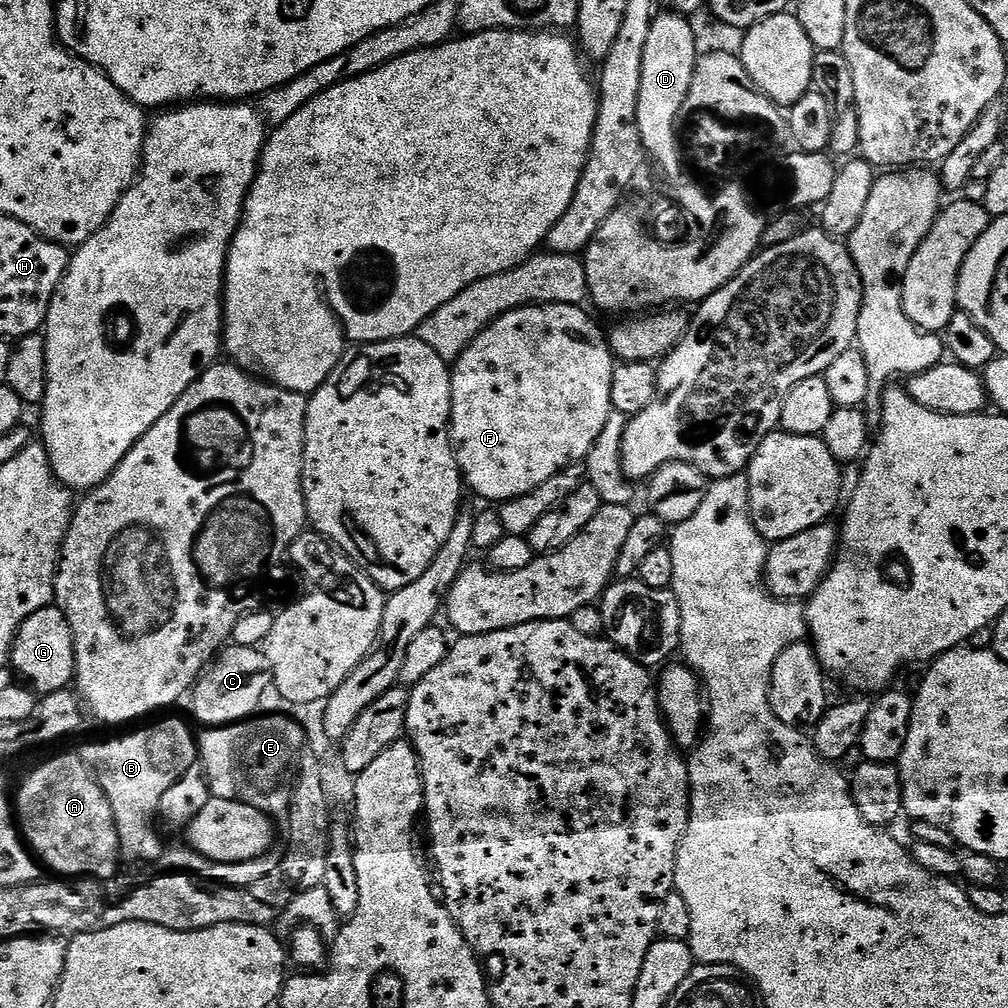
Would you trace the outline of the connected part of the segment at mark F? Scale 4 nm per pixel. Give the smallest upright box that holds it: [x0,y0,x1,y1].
[448,303,614,502]

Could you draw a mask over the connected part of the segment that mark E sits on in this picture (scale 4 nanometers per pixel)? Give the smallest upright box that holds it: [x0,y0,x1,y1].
[198,715,306,818]

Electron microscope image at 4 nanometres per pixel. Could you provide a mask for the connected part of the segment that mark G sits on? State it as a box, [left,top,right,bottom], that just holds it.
[10,606,76,693]

